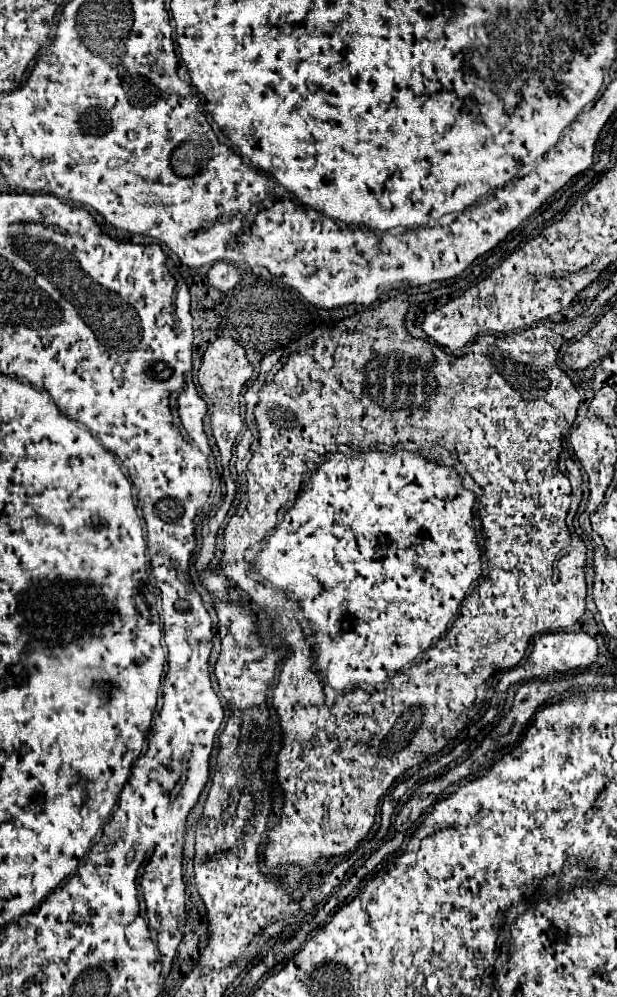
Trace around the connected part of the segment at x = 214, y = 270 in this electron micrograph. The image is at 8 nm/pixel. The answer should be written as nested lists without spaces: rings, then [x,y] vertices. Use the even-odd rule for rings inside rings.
[[[215,263],[207,273],[207,280],[209,285],[215,287],[217,291],[227,293],[239,285],[241,273],[231,263]]]

